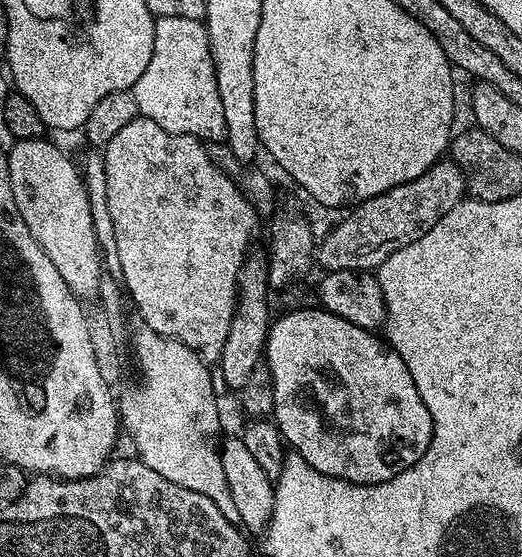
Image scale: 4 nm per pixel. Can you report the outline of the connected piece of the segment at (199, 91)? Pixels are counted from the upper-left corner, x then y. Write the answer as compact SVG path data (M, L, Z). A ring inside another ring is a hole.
M191 17L158 18L155 22L155 53L151 53L147 70L139 81L135 81L131 90L138 116L155 121L155 125L163 125L167 133L194 135L210 144L225 139L227 117L223 117L209 34L202 20Z

